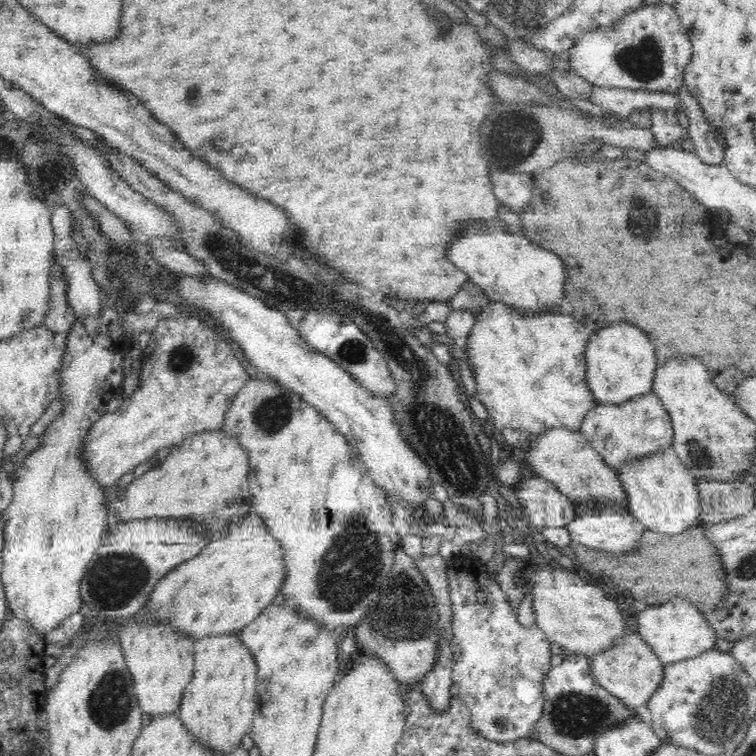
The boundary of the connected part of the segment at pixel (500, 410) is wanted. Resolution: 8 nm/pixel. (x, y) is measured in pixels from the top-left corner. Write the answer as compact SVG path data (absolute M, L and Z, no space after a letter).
M492 302L488 308L476 313L476 324L465 348L476 382L476 396L485 406L492 426L508 444L526 451L530 450L538 436L549 430L565 428L581 432L584 418L600 403L590 389L586 375L586 348L591 333L571 313L546 312L542 316L524 318L514 308L498 302Z

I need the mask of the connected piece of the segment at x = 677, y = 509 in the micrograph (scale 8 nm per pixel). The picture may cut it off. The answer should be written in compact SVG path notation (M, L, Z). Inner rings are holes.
M673 447L626 464L619 471L619 475L629 496L625 511L638 518L647 529L676 535L701 523L702 503L697 479L690 469L682 464Z

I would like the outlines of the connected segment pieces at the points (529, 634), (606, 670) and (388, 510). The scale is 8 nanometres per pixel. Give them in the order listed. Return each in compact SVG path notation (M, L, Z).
M462 555L448 560L448 567L446 569L449 578L449 590L448 594L453 603L453 623L452 623L452 654L453 654L453 682L458 684L458 690L460 691L459 698L467 706L471 714L471 727L482 737L498 742L516 742L520 739L533 739L537 740L536 734L538 732L538 722L544 714L544 704L546 702L545 693L545 681L549 676L551 670L550 658L552 658L552 653L550 653L550 642L551 640L546 636L543 630L540 630L536 624L524 627L518 622L517 614L510 606L507 595L504 593L500 586L494 579L492 579L486 567L478 559L464 557Z
M638 632L620 640L612 650L592 656L590 659L594 663L593 674L597 682L631 707L647 706L654 692L662 687L665 680L665 664L658 659L654 649Z
M260 373L255 379L250 379L250 382L237 393L226 416L226 422L222 424L222 429L238 437L241 440L242 447L248 449L250 455L250 487L252 487L252 495L254 495L254 502L252 502L250 511L256 511L265 520L270 533L279 542L282 542L288 566L288 577L281 590L284 594L284 605L297 606L297 609L305 612L306 617L316 618L322 625L326 626L326 629L340 634L343 634L348 626L356 626L360 620L365 618L370 604L373 604L374 600L378 600L383 581L392 572L396 554L402 549L397 528L394 526L392 505L388 502L387 494L383 488L369 477L366 465L351 447L348 439L336 428L336 425L332 424L317 408L304 400L302 395L282 386L276 379L272 379L268 373Z

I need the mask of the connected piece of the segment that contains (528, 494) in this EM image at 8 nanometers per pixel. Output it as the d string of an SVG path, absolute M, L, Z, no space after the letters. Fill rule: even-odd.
M530 477L523 479L518 486L515 486L515 495L524 512L529 516L528 521L540 527L564 528L577 519L577 507L575 502L568 496L558 491L554 483L542 477Z

